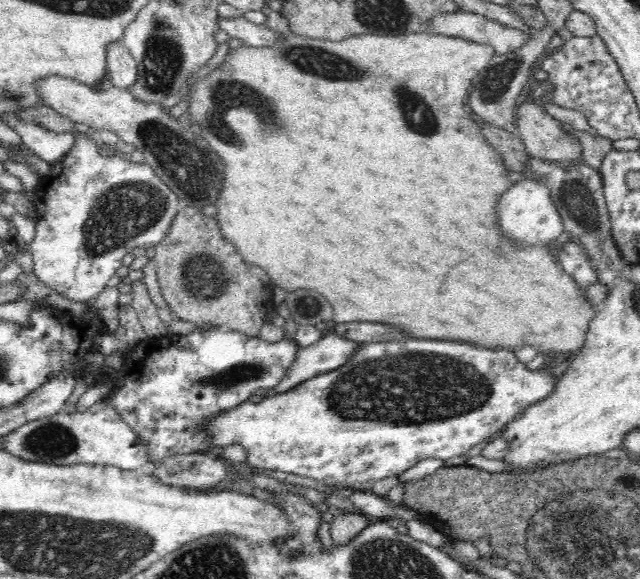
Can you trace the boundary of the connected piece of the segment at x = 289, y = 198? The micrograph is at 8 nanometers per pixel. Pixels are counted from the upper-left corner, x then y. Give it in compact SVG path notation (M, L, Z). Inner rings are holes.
M290 30L279 34L277 42L269 46L257 48L242 44L230 48L223 62L211 71L206 64L201 66L199 72L187 78L186 85L190 90L179 102L186 101L185 112L189 114L191 124L201 127L201 137L207 140L209 147L221 156L225 164L225 170L221 170L223 188L221 196L217 196L214 215L217 225L221 227L221 234L235 244L236 252L246 263L265 269L276 287L286 292L313 290L325 296L334 309L337 324L379 322L397 325L415 339L465 340L471 344L485 344L487 348L513 348L513 352L529 344L537 346L537 351L549 360L557 352L577 352L584 345L588 325L596 316L598 306L593 308L587 304L583 300L583 289L579 290L579 286L567 274L563 274L551 256L552 246L515 248L513 244L505 242L497 225L495 204L513 182L505 175L501 155L487 143L472 117L465 114L468 109L465 98L470 96L472 80L494 55L495 51L489 45L435 33L357 35L333 42L301 36Z

